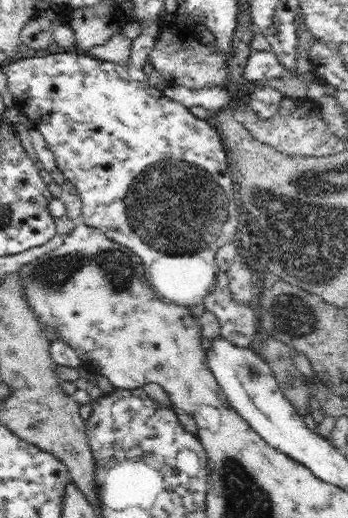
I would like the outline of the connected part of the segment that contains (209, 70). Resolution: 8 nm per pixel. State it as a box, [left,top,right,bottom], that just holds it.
[149,21,228,90]

